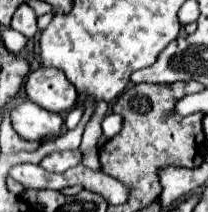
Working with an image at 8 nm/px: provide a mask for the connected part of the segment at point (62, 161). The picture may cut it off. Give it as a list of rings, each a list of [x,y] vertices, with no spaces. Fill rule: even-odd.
[[[77,149],[77,151],[53,151],[53,153],[45,155],[39,165],[51,173],[63,173],[63,171],[79,165],[81,159],[83,159],[81,149]]]

